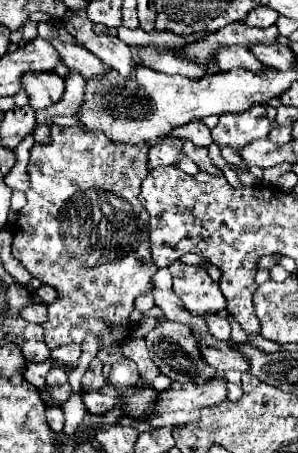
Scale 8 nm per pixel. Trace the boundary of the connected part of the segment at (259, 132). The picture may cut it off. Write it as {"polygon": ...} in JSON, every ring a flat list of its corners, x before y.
{"polygon":[[256,104,244,112,226,112,220,116,218,126,212,130,212,138,218,146,232,146,238,150,256,138,266,138,270,130,266,106]]}

